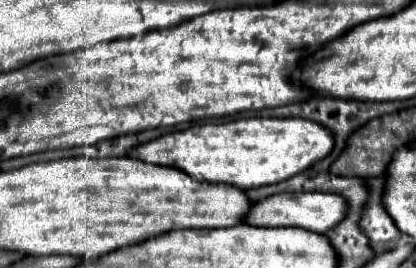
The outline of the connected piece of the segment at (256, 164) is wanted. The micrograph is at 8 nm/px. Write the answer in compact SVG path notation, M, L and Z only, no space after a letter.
M236 119L228 123L204 123L184 131L174 131L136 145L128 157L150 165L176 167L194 179L206 183L226 183L240 189L252 189L286 181L316 161L326 157L334 147L332 133L306 119Z

